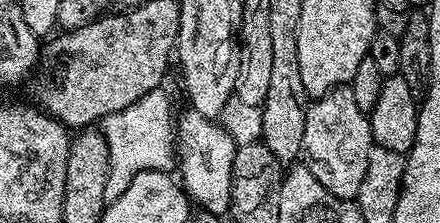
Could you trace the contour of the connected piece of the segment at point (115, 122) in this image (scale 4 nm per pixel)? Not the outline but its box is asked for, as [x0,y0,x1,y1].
[102,88,174,203]

